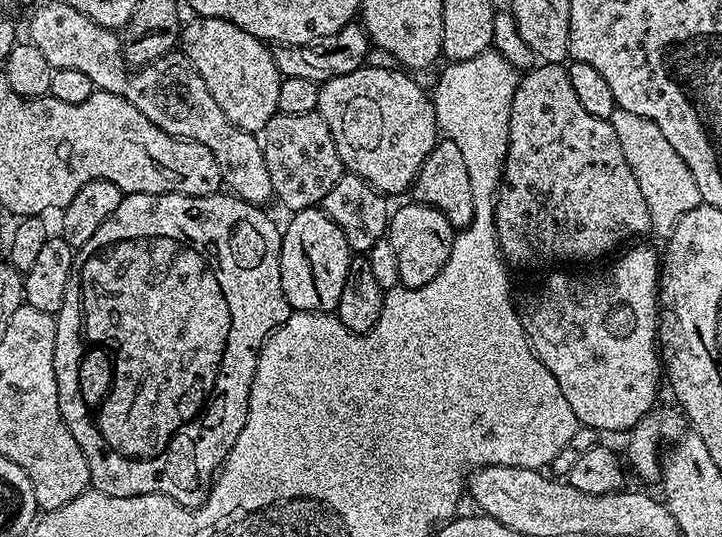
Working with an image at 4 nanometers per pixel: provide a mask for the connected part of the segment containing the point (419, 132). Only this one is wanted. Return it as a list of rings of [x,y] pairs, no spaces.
[[[365,66],[350,74],[342,74],[342,78],[334,78],[320,85],[318,98],[320,117],[326,126],[330,126],[334,146],[338,146],[338,158],[342,158],[345,169],[353,176],[361,176],[385,194],[407,193],[411,189],[422,162],[426,162],[438,139],[436,111],[431,95],[427,91],[423,92],[419,82],[411,80],[407,71],[392,68]]]

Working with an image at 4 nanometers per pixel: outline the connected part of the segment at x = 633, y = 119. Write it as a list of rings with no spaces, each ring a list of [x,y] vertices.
[[[621,108],[612,112],[609,122],[616,130],[624,159],[632,169],[651,210],[653,231],[666,236],[682,214],[688,213],[702,202],[698,184],[686,162],[682,161],[674,146],[663,137],[662,130],[658,130],[656,123]]]

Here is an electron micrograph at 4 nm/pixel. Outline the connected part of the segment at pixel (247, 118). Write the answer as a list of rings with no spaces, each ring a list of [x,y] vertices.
[[[196,16],[180,30],[179,47],[190,58],[194,70],[202,74],[206,90],[214,94],[214,102],[222,106],[222,114],[242,130],[263,133],[266,122],[278,111],[278,90],[282,79],[274,66],[273,49],[254,34],[246,34],[234,22],[222,18]]]

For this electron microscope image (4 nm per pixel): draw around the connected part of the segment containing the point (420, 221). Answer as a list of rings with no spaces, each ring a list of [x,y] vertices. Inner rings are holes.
[[[407,202],[400,209],[391,213],[386,238],[390,246],[394,246],[394,254],[398,258],[398,274],[401,285],[405,288],[426,286],[426,282],[434,282],[438,274],[446,266],[452,249],[454,230],[450,222],[446,222],[446,214],[434,210],[425,204]]]

